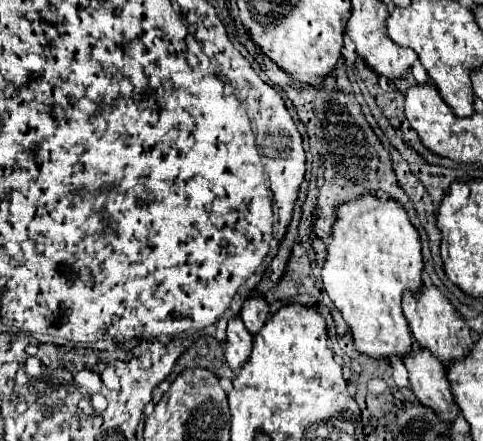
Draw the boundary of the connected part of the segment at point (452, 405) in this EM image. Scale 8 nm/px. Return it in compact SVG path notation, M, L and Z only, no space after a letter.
M414 346L402 360L410 372L410 388L416 398L422 404L432 406L446 422L454 420L458 406L450 394L450 384L446 380L444 364L440 358L422 346Z

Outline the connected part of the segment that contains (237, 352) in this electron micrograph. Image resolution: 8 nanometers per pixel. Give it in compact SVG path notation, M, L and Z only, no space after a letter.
M240 316L230 318L226 330L226 362L234 372L248 358L250 350L252 350L252 334L248 332Z

